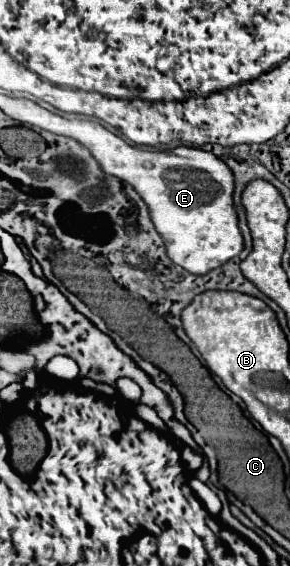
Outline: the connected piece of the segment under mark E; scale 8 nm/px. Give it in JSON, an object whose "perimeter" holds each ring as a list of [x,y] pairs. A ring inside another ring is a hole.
{"perimeter":[[[77,131],[77,141],[91,149],[101,169],[135,187],[151,211],[151,221],[161,233],[171,261],[185,271],[205,275],[243,251],[243,235],[233,205],[233,171],[211,151],[181,145],[177,155],[169,151],[145,151],[131,147],[119,135]]]}

